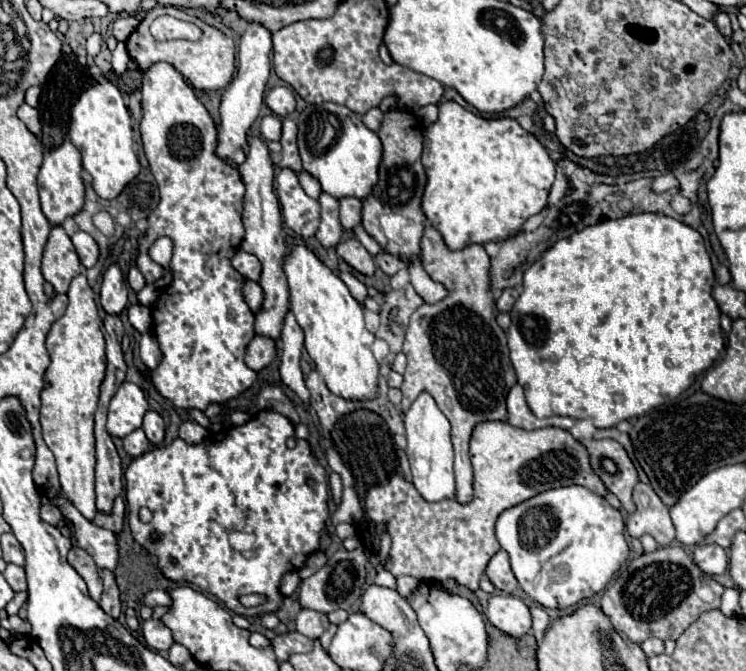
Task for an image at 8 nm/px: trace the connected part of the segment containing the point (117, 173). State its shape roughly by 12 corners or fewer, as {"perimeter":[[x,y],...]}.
{"perimeter":[[118,82],[80,94],[68,138],[100,198],[138,176]]}

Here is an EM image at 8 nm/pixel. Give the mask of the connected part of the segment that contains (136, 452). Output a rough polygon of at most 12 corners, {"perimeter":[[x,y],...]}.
{"perimeter":[[142,428],[124,438],[124,450],[134,458],[150,448]]}

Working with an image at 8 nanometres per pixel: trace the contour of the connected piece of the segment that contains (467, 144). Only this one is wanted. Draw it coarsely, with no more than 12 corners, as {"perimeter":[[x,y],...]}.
{"perimeter":[[442,102],[422,210],[450,250],[506,240],[556,162],[514,118]]}

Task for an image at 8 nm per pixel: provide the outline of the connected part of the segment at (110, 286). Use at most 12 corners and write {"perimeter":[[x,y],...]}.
{"perimeter":[[118,266],[104,272],[100,304],[120,316],[128,306],[128,286]]}

